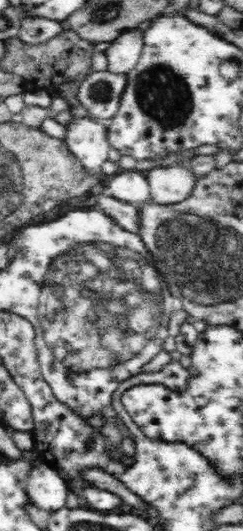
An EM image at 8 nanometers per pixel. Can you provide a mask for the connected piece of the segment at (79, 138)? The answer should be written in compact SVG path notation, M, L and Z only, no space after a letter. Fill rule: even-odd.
M76 116L68 120L68 124L64 126L64 144L67 150L92 173L102 176L105 181L105 176L100 171L102 163L109 158L111 144L109 141L108 127L88 116Z

